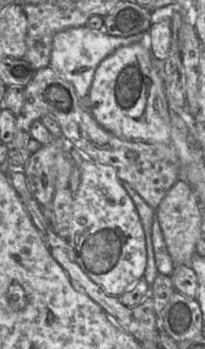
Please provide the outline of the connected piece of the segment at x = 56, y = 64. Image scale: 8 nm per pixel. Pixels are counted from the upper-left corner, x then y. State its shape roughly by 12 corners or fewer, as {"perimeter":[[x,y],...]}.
{"perimeter":[[88,26],[54,36],[49,67],[89,93],[95,70],[147,34],[115,37]]}

